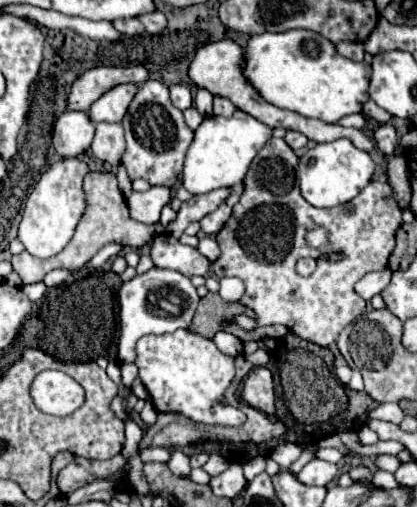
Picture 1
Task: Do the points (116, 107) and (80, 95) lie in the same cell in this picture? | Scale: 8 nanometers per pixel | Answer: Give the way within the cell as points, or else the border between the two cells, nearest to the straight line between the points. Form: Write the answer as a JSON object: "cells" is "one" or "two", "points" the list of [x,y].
{"cells":"two","points":[[87,112],[92,103],[100,99],[110,89],[128,83],[138,86]]}

